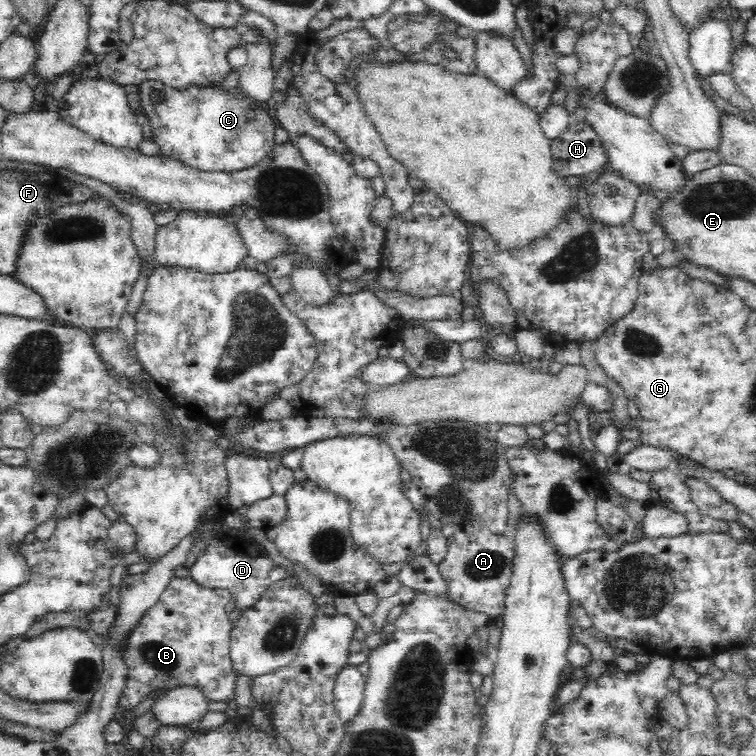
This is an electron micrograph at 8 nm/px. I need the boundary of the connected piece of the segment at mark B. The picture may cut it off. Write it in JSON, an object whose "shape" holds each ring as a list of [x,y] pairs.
{"shape":[[[191,575],[170,580],[158,603],[140,618],[140,622],[128,636],[128,648],[124,649],[123,659],[129,679],[119,697],[119,706],[126,710],[134,710],[146,698],[155,696],[157,699],[166,691],[179,686],[200,689],[210,702],[227,703],[234,700],[237,676],[229,655],[230,634],[234,628],[234,623],[228,618],[231,600],[226,590],[200,586]]]}

